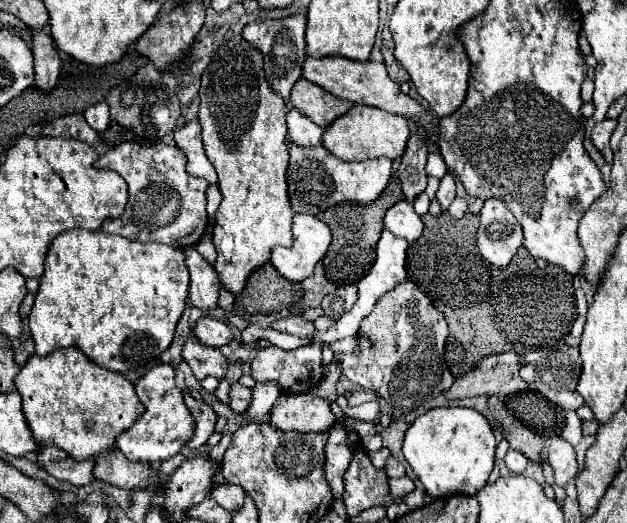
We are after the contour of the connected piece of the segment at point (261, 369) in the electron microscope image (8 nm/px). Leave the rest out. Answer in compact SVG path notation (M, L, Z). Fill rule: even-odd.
M316 336L312 344L304 344L296 350L282 350L278 346L262 348L256 358L252 360L252 378L256 382L268 382L276 380L284 392L310 392L322 378L320 366L322 366L322 340Z

